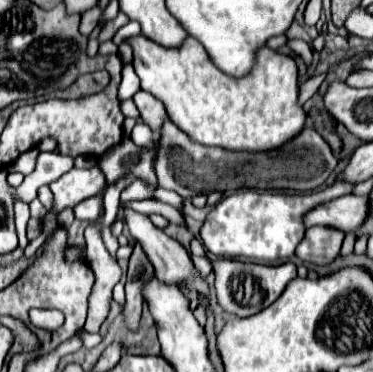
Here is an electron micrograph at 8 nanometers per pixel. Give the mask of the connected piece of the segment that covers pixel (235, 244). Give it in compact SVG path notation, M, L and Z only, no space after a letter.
M336 182L324 190L312 194L276 194L268 190L236 190L224 200L220 200L200 228L200 238L206 250L214 256L236 258L241 262L266 265L276 260L286 260L294 256L296 246L304 238L304 212L314 206L334 200L338 196L350 194L352 184Z

